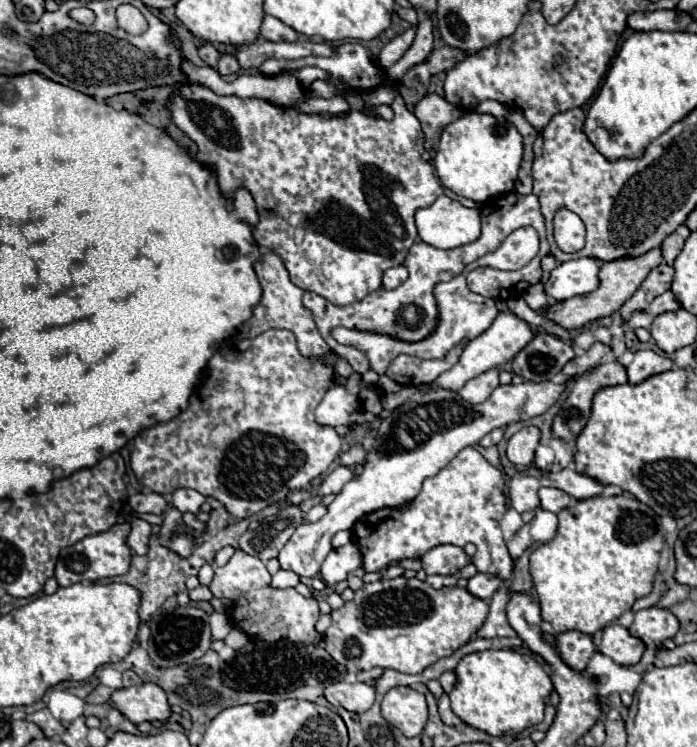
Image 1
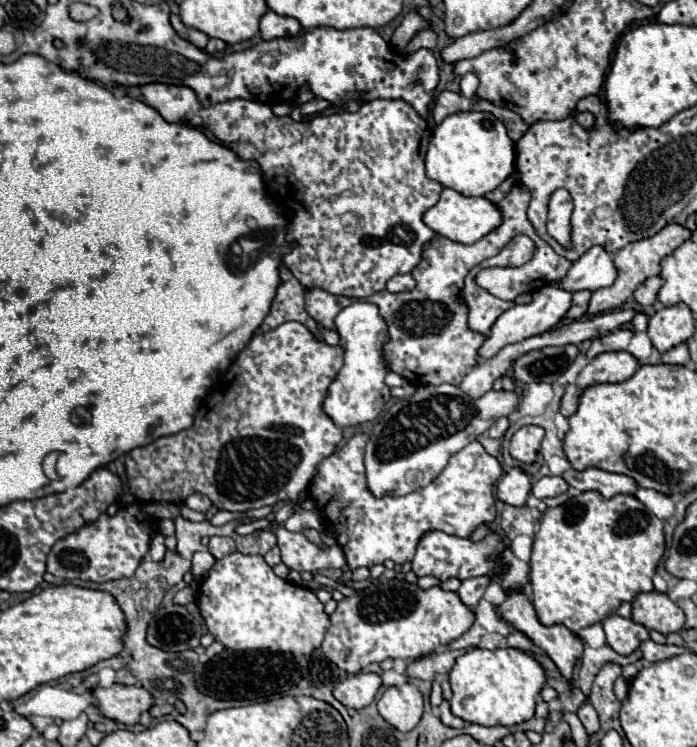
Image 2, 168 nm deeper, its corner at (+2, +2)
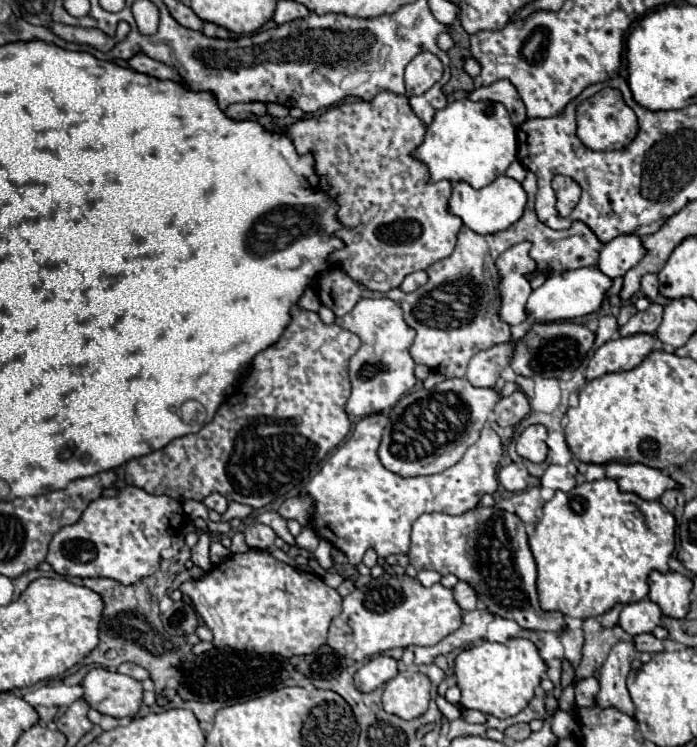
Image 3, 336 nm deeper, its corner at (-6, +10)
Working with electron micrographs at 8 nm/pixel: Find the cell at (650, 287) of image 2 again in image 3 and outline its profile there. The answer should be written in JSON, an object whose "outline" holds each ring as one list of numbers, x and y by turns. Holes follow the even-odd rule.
{"outline":[[647,273,643,279,641,279,641,293,649,299,649,301,655,301,657,295,659,295,659,279,655,273]]}

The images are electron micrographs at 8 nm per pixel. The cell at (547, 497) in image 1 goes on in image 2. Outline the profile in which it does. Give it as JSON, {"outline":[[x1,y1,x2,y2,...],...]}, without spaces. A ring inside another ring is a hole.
{"outline":[[549,475,549,477,541,477,535,481,533,485,533,495,539,497,539,499,545,499,545,497,557,497,561,493,565,493,569,489,567,481,563,477,555,477,555,475]]}

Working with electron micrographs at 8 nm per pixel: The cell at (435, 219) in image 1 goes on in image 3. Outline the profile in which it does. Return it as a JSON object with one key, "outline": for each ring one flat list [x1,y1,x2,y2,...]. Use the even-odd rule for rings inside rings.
{"outline":[[499,175,491,185,483,189,473,189,471,185,463,181,453,183,453,191,449,197,449,211,457,215,463,221,463,225,469,227,471,231,479,235,489,235,489,233,497,233,513,225,523,215,525,201,527,201,527,193,523,191,521,183,505,175]]}

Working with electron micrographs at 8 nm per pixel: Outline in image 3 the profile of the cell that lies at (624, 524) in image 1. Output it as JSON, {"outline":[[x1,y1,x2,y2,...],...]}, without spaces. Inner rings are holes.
{"outline":[[599,479,599,481,591,481,591,483,585,481,581,485,575,485,567,493,557,491,555,497,543,505,543,517,537,521,535,533,529,537,529,547,531,547,531,553,537,563,537,591,539,591,541,609,543,611,561,611,563,615,569,615,569,617,589,619,589,617,599,617,599,615,607,613,609,609,613,609,615,603,637,603,647,597,647,591,649,591,647,589,647,575,651,571,661,571,661,573,669,571,667,561,675,549,675,519,669,511,663,509,663,505,659,501,645,501,635,493,621,493,613,479]]}

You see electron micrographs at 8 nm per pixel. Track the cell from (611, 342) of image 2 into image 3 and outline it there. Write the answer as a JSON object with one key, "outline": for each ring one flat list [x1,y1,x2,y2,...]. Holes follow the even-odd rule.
{"outline":[[653,303,647,311,635,313,623,327,619,327,619,335,621,337,629,337,629,335,637,335,637,333,653,335,661,323,661,313,663,313,663,307]]}

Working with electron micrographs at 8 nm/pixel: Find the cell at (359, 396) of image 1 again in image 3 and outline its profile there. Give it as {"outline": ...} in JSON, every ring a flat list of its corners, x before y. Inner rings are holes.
{"outline":[[387,297,361,299,353,307,353,311,339,317,335,323,361,339,359,351,349,361,351,397,347,399,345,411,353,417,365,417,391,409,399,401,399,397,403,397,405,391,409,391,417,383,413,375,415,363,409,355,415,331,403,321,399,305]]}

